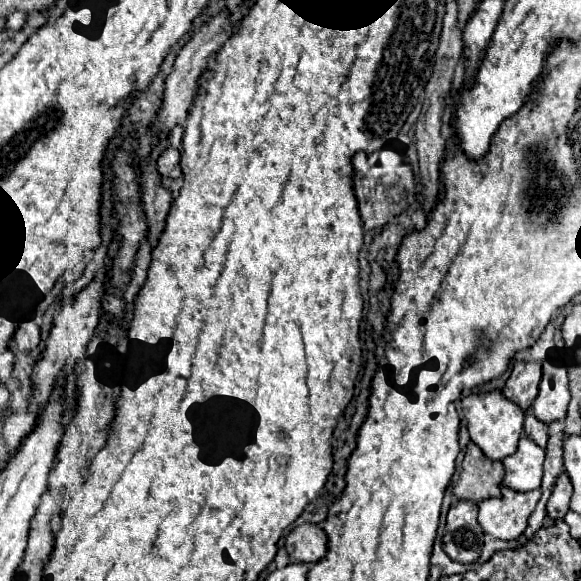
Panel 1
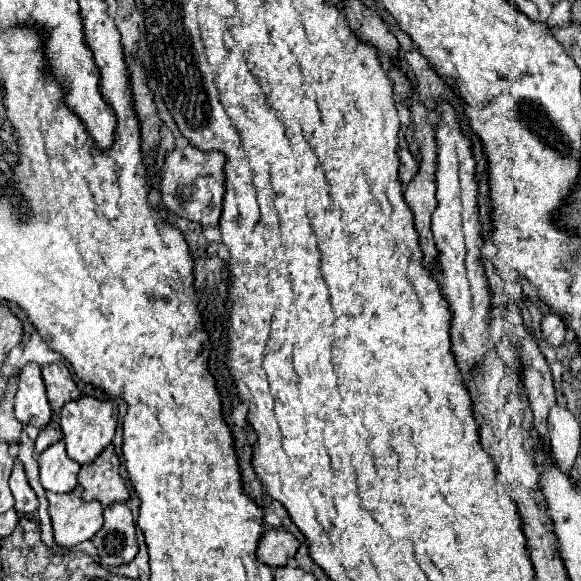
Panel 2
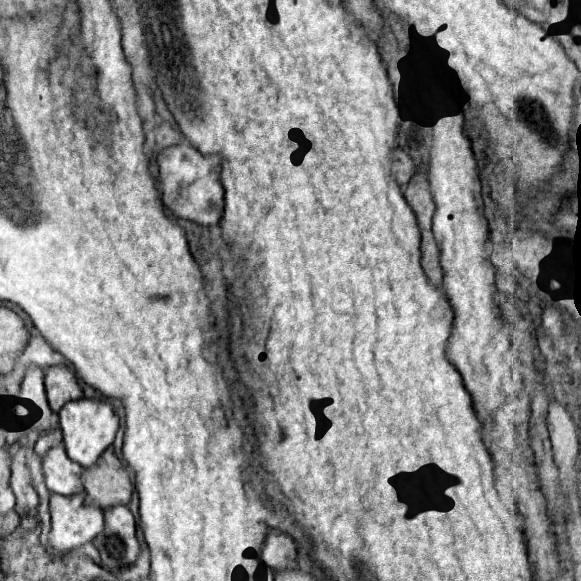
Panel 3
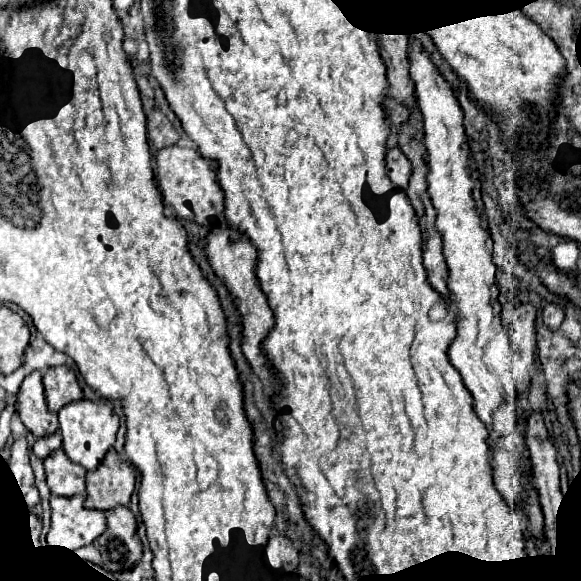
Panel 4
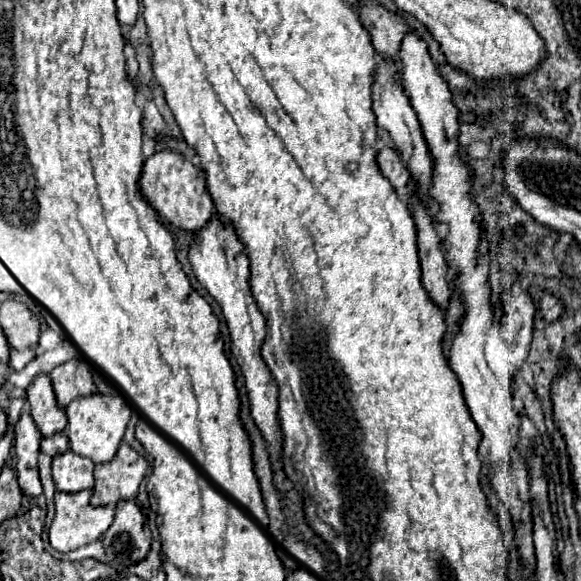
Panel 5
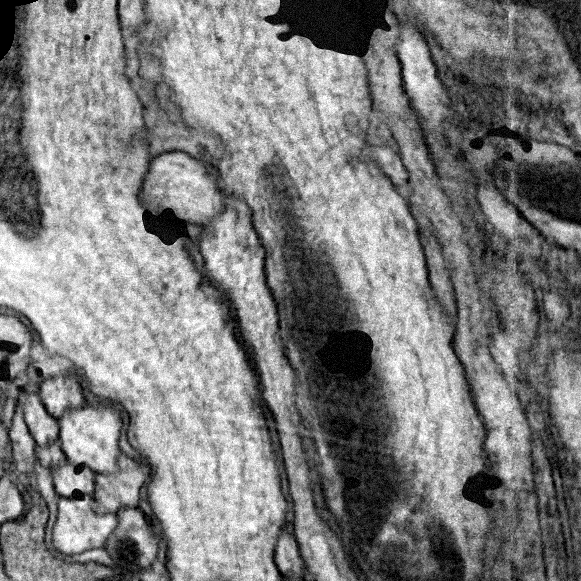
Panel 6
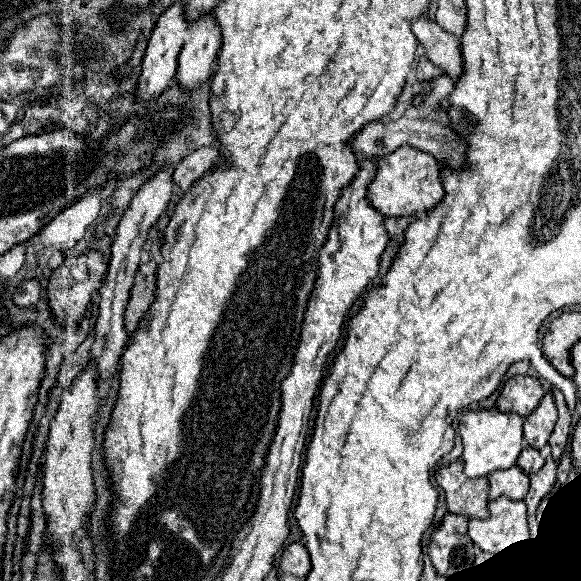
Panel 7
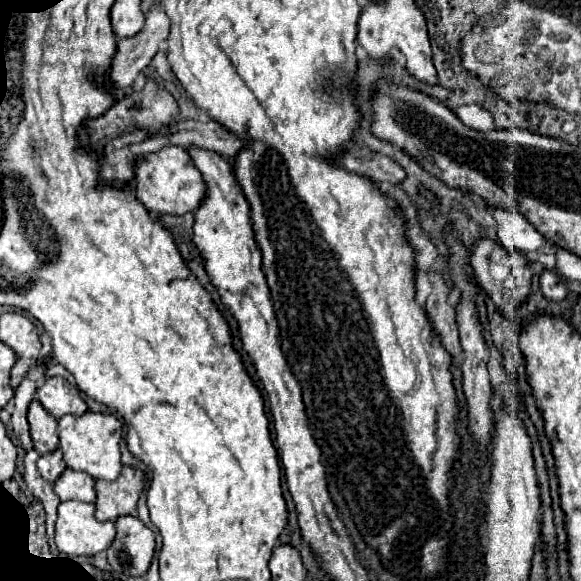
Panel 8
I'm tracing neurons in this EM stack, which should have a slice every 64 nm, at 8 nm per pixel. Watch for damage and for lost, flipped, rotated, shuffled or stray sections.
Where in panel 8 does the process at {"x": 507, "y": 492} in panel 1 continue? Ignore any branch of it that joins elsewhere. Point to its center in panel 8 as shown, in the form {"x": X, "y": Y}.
{"x": 77, "y": 533}

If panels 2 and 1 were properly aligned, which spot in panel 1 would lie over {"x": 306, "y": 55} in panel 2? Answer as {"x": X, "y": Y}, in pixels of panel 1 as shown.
{"x": 274, "y": 55}

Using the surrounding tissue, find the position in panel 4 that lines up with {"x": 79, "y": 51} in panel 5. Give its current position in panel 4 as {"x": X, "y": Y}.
{"x": 78, "y": 47}

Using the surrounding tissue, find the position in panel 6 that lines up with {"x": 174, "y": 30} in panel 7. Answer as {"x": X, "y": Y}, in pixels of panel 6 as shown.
{"x": 403, "y": 37}

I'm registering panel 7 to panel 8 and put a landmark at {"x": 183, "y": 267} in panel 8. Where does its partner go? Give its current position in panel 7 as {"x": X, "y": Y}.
{"x": 397, "y": 267}

